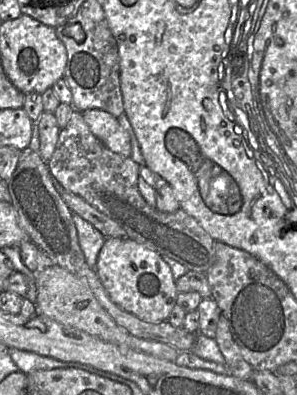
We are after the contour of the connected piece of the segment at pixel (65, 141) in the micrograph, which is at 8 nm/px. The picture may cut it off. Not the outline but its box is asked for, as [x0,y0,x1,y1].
[48,109,214,273]

